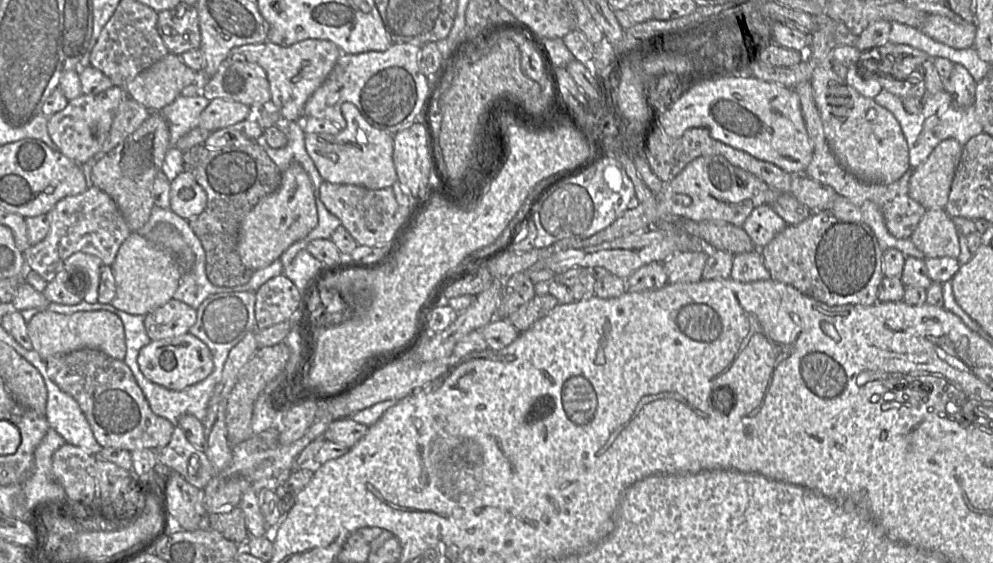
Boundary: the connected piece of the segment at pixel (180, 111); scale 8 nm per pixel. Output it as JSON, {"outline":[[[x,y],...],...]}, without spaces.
{"outline":[[[203,94],[194,97],[179,96],[158,111],[168,124],[170,148],[176,148],[177,141],[198,126],[201,113],[210,102]]]}

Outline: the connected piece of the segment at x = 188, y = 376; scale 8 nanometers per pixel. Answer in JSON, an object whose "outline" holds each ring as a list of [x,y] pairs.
{"outline":[[[190,333],[151,341],[138,354],[137,362],[143,375],[166,389],[182,391],[203,381],[213,371],[214,363],[209,347]]]}

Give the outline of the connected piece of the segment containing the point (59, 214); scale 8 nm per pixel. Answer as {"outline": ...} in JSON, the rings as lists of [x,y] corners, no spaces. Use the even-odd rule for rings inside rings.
{"outline":[[[92,185],[82,194],[63,198],[47,214],[50,219],[48,234],[42,241],[31,245],[24,252],[26,269],[34,270],[47,282],[55,278],[64,268],[65,260],[76,252],[97,256],[105,266],[112,266],[120,246],[132,233],[114,200],[98,187]]]}

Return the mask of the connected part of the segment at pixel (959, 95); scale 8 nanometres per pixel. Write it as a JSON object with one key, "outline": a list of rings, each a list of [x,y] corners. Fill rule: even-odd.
{"outline":[[[954,64],[948,77],[944,77],[944,91],[952,96],[954,105],[966,109],[973,105],[977,82],[961,64]]]}

